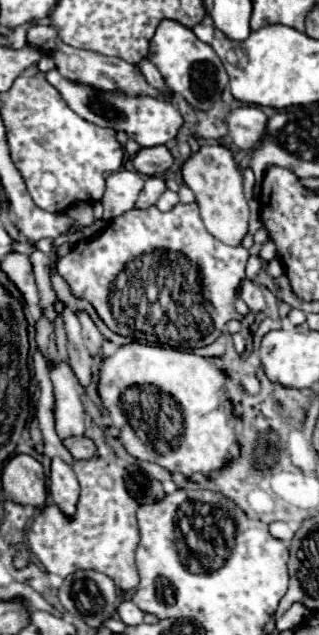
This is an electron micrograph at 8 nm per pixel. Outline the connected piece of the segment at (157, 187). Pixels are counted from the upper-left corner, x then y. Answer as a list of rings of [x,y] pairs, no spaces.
[[[151,177],[151,179],[147,179],[147,181],[145,181],[145,187],[143,187],[143,191],[141,191],[141,195],[139,195],[135,207],[137,207],[137,209],[147,209],[147,207],[155,205],[157,199],[161,197],[161,193],[163,193],[165,189],[167,189],[167,187],[165,187],[165,181],[163,181],[163,179],[159,179],[159,177]]]

